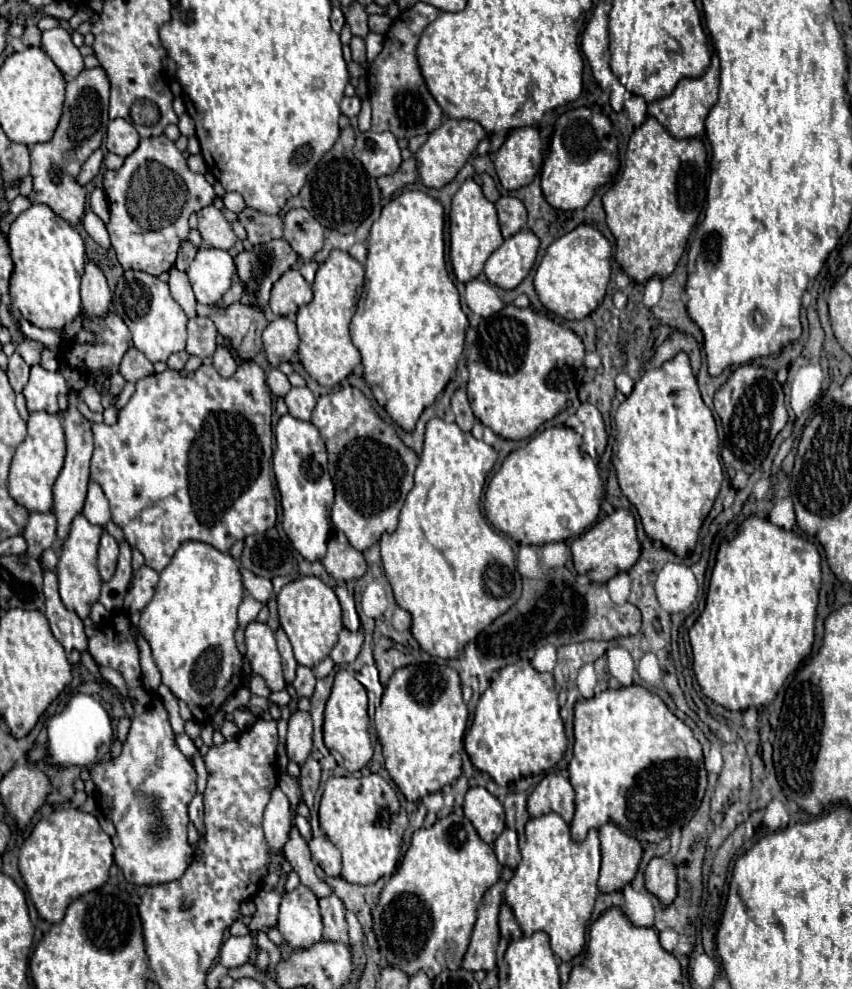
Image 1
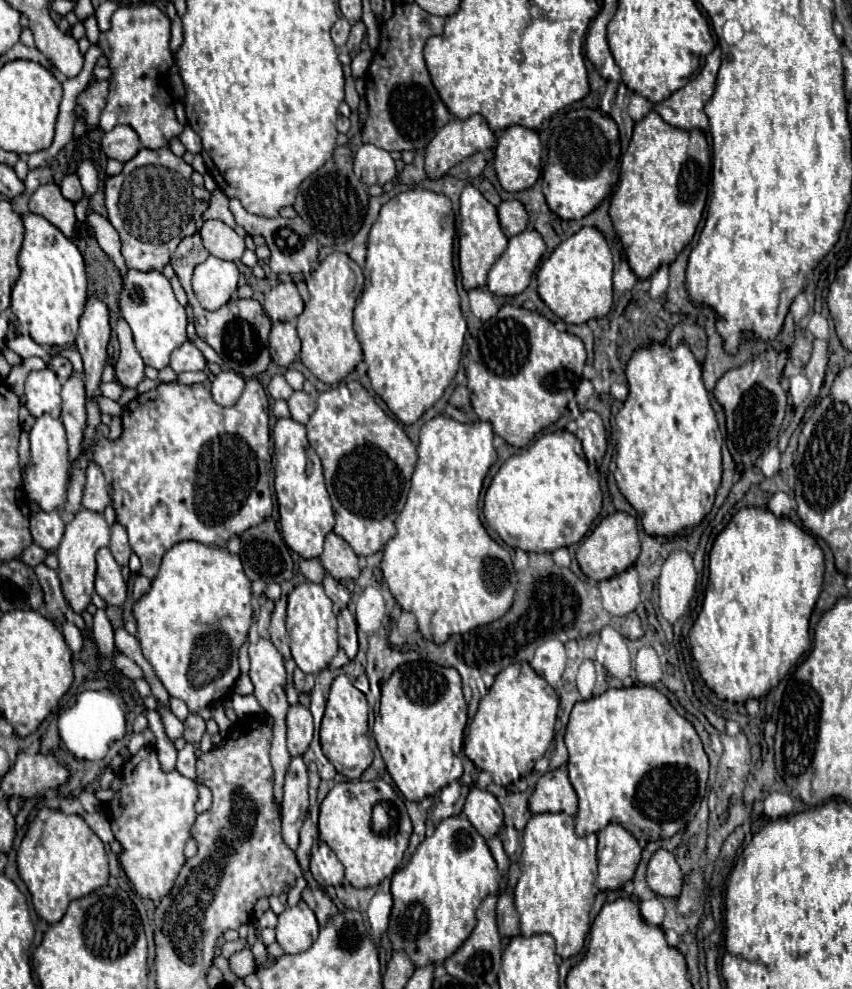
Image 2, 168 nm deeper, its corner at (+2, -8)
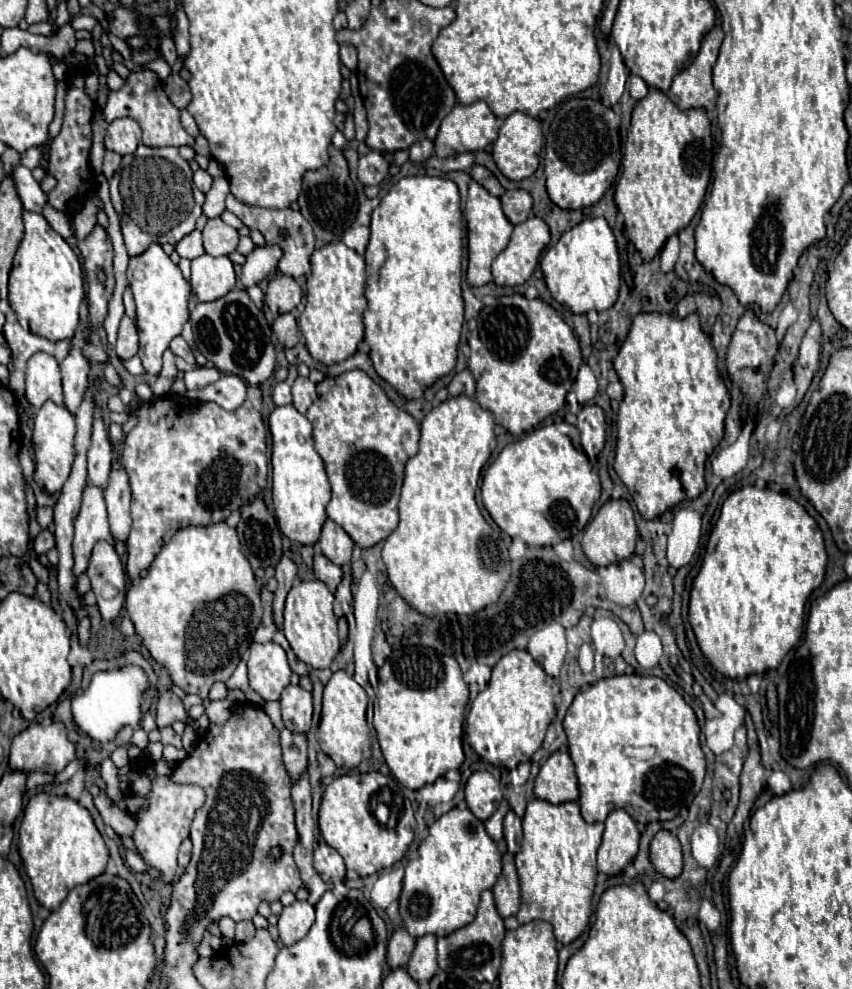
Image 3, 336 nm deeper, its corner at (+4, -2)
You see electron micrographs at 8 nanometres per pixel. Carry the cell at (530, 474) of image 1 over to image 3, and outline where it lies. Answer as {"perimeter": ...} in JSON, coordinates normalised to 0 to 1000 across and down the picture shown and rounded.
{"perimeter":[[[651,420],[649,427],[644,426],[619,437],[614,445],[595,449],[590,457],[576,467],[565,489],[567,512],[572,514],[581,530],[600,544],[612,544],[621,552],[649,552],[651,548],[673,544],[691,528],[696,512],[705,499],[703,481],[696,477],[702,477],[703,473],[702,461],[692,465],[683,454],[682,437],[677,428],[665,429],[662,424]]]}

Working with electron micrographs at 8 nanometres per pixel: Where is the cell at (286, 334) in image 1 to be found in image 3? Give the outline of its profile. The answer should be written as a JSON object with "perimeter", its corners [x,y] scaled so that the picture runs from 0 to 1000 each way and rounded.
{"perimeter":[[[330,317],[320,324],[320,338],[325,340],[325,346],[330,352],[344,352],[351,346],[351,332],[344,317]]]}

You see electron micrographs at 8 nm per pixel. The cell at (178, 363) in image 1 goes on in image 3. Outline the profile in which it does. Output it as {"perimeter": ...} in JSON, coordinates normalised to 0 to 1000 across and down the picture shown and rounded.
{"perimeter":[[[208,340],[208,342],[203,342],[201,344],[201,356],[205,358],[205,360],[210,360],[210,362],[215,362],[219,368],[229,368],[229,360],[227,360],[227,356],[224,356],[224,352],[222,352],[222,348],[215,344],[215,340]]]}

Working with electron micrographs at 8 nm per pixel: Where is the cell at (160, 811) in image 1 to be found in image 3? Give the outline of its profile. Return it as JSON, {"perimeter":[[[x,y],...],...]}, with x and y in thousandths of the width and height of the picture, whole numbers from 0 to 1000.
{"perimeter":[[[163,770],[161,775],[161,787],[154,791],[151,801],[165,805],[173,815],[158,821],[158,841],[156,851],[161,855],[163,866],[168,872],[182,880],[189,882],[184,890],[191,894],[201,894],[208,886],[208,861],[217,847],[222,847],[222,835],[227,829],[227,823],[231,817],[241,811],[241,801],[229,793],[208,793],[201,789],[201,785],[184,785],[177,770]]]}

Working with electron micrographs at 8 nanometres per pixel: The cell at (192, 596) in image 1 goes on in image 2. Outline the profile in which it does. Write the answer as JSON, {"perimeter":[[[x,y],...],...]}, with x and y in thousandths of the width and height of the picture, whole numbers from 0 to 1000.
{"perimeter":[[[229,546],[208,548],[191,562],[187,580],[177,588],[175,599],[158,609],[156,623],[161,627],[161,647],[165,651],[168,663],[177,669],[198,704],[212,706],[222,720],[243,716],[271,700],[281,686],[278,661],[290,645],[297,625],[295,586],[288,582],[278,560],[271,560],[264,552],[243,552]]]}

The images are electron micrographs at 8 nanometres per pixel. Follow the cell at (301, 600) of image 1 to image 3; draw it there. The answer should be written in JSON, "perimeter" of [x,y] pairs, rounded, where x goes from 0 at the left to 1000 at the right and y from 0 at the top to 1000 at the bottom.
{"perimeter":[[[358,586],[346,590],[335,609],[332,641],[339,647],[346,663],[365,675],[386,675],[400,651],[396,645],[396,625],[391,621],[391,601],[374,586]]]}

